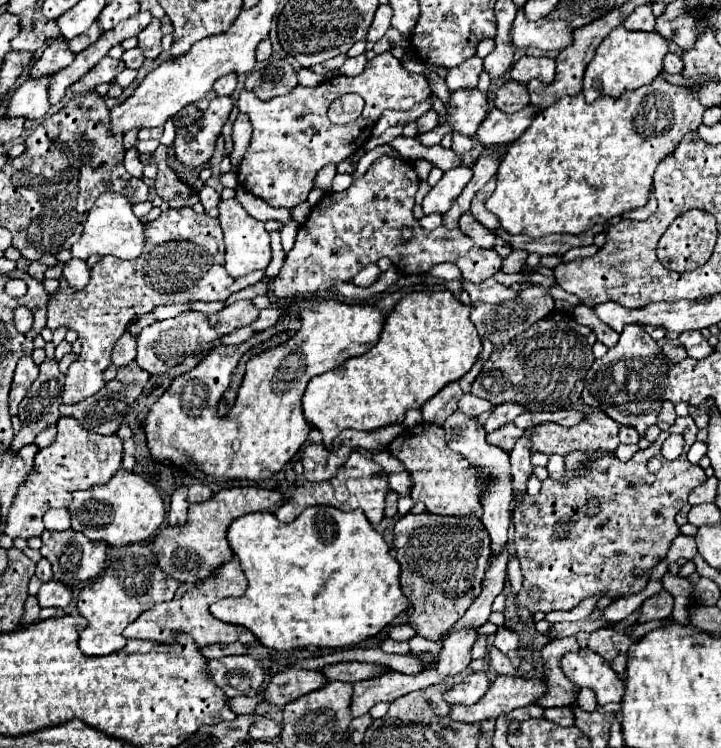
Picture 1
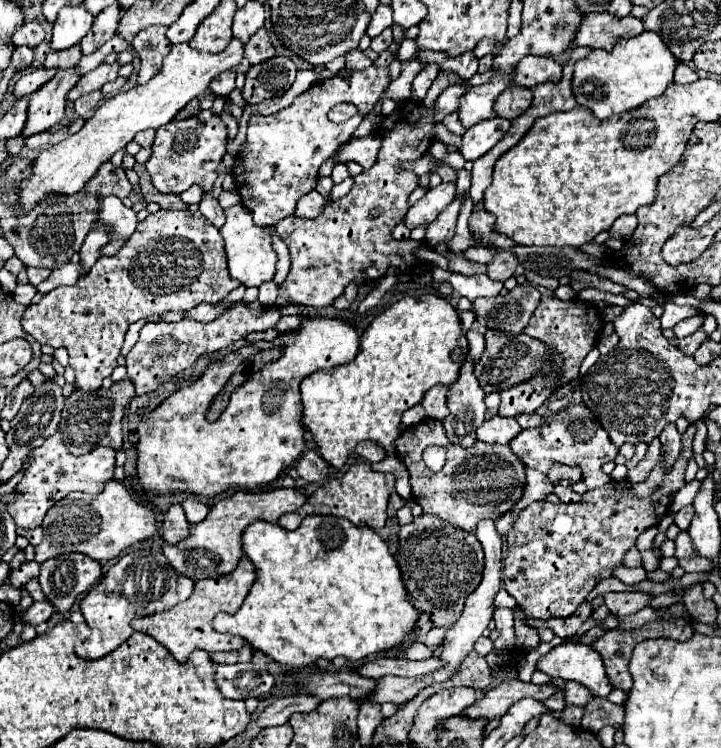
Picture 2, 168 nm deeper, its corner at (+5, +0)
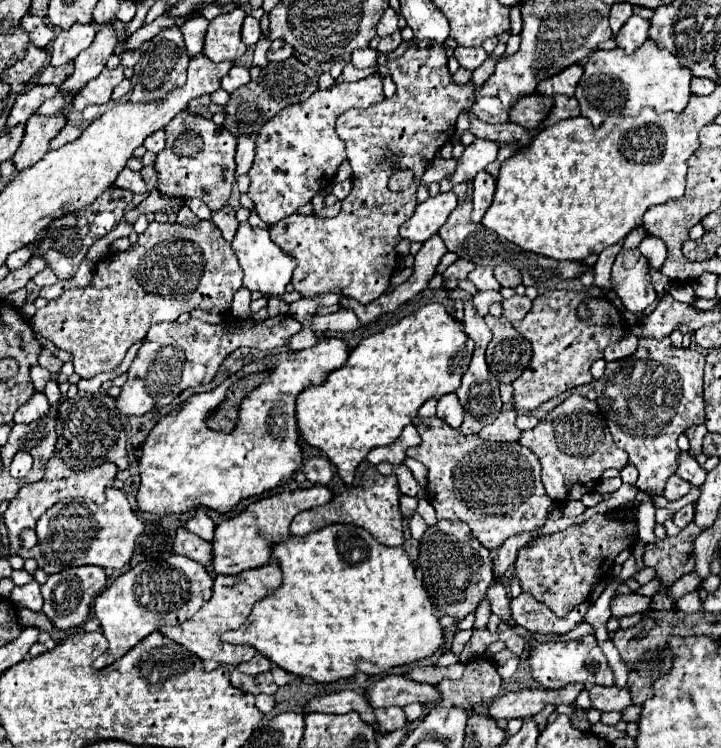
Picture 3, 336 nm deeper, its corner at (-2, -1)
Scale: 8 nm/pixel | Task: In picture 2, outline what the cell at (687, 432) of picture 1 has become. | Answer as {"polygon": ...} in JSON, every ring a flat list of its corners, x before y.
{"polygon":[[689,425,687,431,681,435,681,455,677,457,677,463,667,469,665,467,665,453,659,455,657,465,641,483,627,483,627,481,615,481,611,479,603,487,589,489,583,493,581,503,551,503,551,501,533,501,529,507,525,507,515,523,511,525,511,531,507,533,507,557,503,567,503,583,505,589,515,601,521,605,523,611,529,611,535,619,551,619,551,617,569,617,577,607,583,603,583,599,591,593,591,589,603,581,613,577,613,569,623,565,625,553,635,545,637,537,649,529,655,527,663,515,669,513,669,507,673,503,673,497,681,487,685,487,685,465,687,459,693,455,691,441,695,435,695,427]]}

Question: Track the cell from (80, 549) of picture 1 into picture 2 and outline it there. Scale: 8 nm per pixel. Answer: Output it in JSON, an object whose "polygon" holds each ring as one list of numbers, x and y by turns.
{"polygon":[[65,553,41,563,39,583,45,599,61,613,67,613,75,599,89,591,101,577,101,565,89,555]]}

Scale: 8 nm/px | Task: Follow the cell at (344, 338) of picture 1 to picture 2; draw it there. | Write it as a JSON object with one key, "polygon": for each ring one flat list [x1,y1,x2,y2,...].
{"polygon":[[309,317,303,319,299,329,293,335,293,343,283,351,283,355,277,361,267,363,261,371,257,371,247,383,243,383,237,391,234,391,229,399,228,406,218,420,209,423,205,419,205,413,213,401,213,397,223,389,227,379,233,375,237,365,251,353,257,351,257,343,245,345,239,351,231,351,221,361,209,363,203,375,185,387,185,395,181,395,181,389,175,391,171,397,167,397,157,409,153,409,137,427,137,475,139,483,145,491,157,491,157,493,173,493,173,491,189,491,197,495,215,495,225,491,227,487,239,485,241,489,257,489,261,485,271,483,285,467,295,463,301,455,297,451,305,449,305,427,301,425,301,397,299,397,299,385,301,381,315,373,317,369,333,369,345,363,351,363,359,351,359,331,351,321,333,319,333,317]]}

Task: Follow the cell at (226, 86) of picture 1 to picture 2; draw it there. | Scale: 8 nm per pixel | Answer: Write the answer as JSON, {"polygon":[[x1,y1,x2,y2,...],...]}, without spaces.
{"polygon":[[225,71,225,73,221,73,221,75,217,75,215,79,213,79,213,83,209,85,211,87,211,91,215,93,215,95,229,95,233,89,235,89,235,71]]}

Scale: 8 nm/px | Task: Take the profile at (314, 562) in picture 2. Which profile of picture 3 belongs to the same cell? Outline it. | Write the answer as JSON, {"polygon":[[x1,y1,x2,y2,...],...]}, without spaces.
{"polygon":[[332,524,304,538,290,536,272,548,272,556,282,568,282,586,260,600,238,630,224,632,224,642,252,646,282,670,322,684,348,680,356,672,368,676,386,674,394,666,408,666,432,656,446,642,444,628,436,618,436,608,422,588,422,580,416,578,406,550,380,544,376,538,370,538,370,532,364,528]]}

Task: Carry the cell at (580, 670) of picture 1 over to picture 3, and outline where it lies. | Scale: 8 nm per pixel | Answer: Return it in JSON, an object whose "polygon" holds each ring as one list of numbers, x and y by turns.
{"polygon":[[588,634,588,636,578,638,578,640,548,640,548,642,534,640,530,646,528,662,530,662,532,678,550,690,564,688,566,684,572,684,572,682,600,684,600,686,614,684,612,668,608,666,606,656,602,654,600,646,596,644,594,634]]}

